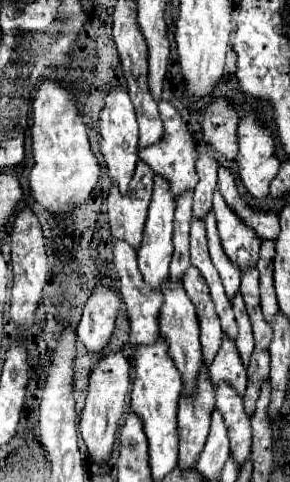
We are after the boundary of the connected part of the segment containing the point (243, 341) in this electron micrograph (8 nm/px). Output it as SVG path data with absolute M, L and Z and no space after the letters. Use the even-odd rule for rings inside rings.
M237 294L233 298L233 312L235 312L235 320L237 320L237 326L239 326L239 336L235 340L237 344L237 350L239 350L239 356L245 364L245 368L249 368L249 362L251 362L251 356L253 356L253 332L251 332L251 322L249 322L249 316L245 312L245 304L243 304L243 298L241 294Z

